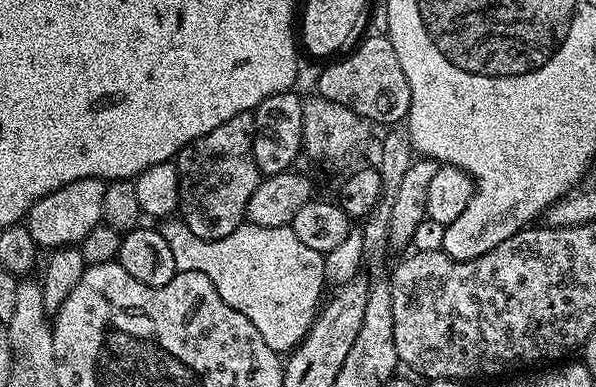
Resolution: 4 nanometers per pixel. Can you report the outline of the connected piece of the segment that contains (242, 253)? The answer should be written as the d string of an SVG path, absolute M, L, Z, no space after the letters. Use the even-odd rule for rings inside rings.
M173 220L162 221L159 229L163 240L171 244L179 272L203 272L215 284L219 296L259 328L267 348L291 352L301 343L322 305L321 289L326 289L327 283L324 259L317 262L319 252L307 248L295 236L292 225L267 228L243 224L231 236L208 242L195 236L184 222L169 221Z

